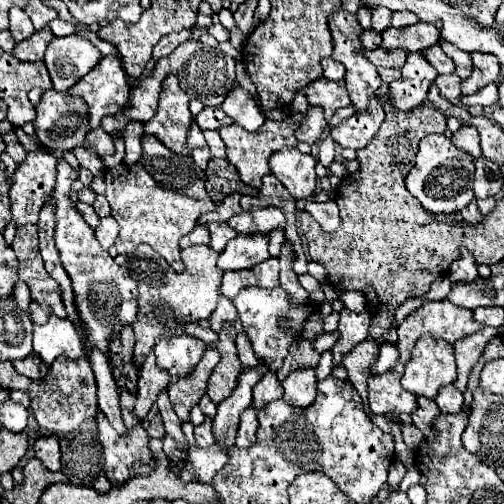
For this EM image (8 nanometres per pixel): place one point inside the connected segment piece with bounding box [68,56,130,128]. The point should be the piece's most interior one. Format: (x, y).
(105, 88)

